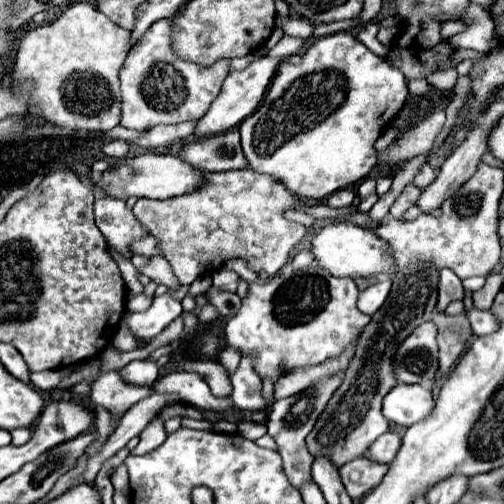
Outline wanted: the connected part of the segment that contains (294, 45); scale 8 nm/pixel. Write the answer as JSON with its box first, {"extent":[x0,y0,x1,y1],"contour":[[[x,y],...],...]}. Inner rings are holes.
{"extent":[268,35,306,59],"contour":[[[284,35],[284,37],[282,37],[282,39],[268,51],[268,55],[288,59],[288,57],[292,57],[292,55],[302,55],[302,53],[304,53],[304,45],[306,45],[304,39]]]}

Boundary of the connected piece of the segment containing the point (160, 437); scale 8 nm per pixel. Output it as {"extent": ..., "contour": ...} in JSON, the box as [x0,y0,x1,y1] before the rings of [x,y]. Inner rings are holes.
{"extent":[132,417,166,455],"contour":[[[156,417],[154,421],[148,423],[148,427],[140,433],[140,443],[132,449],[134,455],[144,455],[152,449],[156,449],[162,441],[166,439],[166,431],[164,431],[164,423]]]}

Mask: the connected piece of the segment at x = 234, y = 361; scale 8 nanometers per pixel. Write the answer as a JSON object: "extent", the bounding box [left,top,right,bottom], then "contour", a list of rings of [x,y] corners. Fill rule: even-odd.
{"extent":[220,347,240,373],"contour":[[[224,347],[224,351],[220,353],[220,363],[228,369],[228,373],[234,373],[234,369],[238,367],[238,361],[240,361],[240,349],[234,349],[234,347]]]}

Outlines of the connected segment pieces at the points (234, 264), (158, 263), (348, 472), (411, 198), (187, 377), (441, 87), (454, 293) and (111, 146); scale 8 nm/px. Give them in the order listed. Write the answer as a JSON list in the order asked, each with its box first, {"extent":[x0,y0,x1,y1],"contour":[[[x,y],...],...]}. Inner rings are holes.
[{"extent":[225,259,258,281],"contour":[[[232,259],[225,263],[225,267],[236,272],[244,281],[258,281],[258,275],[254,275],[248,269],[247,263],[243,259]]]},{"extent":[138,257,178,289],"contour":[[[150,257],[148,263],[144,267],[138,269],[142,275],[146,275],[148,279],[156,281],[158,285],[166,285],[170,289],[178,289],[178,283],[176,283],[176,277],[172,275],[172,269],[168,265],[168,261],[164,257]]]},{"extent":[340,457,388,499],"contour":[[[358,457],[350,463],[346,463],[346,467],[340,467],[340,479],[342,479],[350,499],[364,497],[368,491],[372,491],[382,481],[386,467],[388,465],[370,463],[364,457]]]},{"extent":[390,185,420,219],"contour":[[[406,185],[404,191],[398,195],[398,199],[394,201],[394,205],[390,207],[390,215],[396,217],[396,219],[402,219],[404,213],[418,201],[420,193],[418,193],[418,187],[416,185]]]},{"extent":[152,373,234,413],"contour":[[[168,373],[156,383],[152,383],[152,393],[156,395],[178,395],[182,403],[194,405],[202,411],[226,413],[234,411],[232,399],[218,399],[210,393],[206,381],[196,373]]]},{"extent":[426,68,458,92],"contour":[[[455,68],[433,73],[426,78],[428,83],[435,87],[437,91],[441,92],[451,91],[456,84],[457,79],[458,74]]]},{"extent":[436,269,464,311],"contour":[[[442,269],[440,271],[440,283],[438,283],[438,303],[436,303],[436,309],[444,311],[452,301],[458,301],[462,297],[464,297],[462,281],[450,269]]]},{"extent":[102,141,130,159],"contour":[[[110,141],[110,143],[106,143],[106,145],[102,147],[102,151],[104,151],[108,157],[112,157],[112,159],[120,159],[120,157],[124,157],[124,155],[130,151],[130,145],[128,145],[126,141]]]}]

